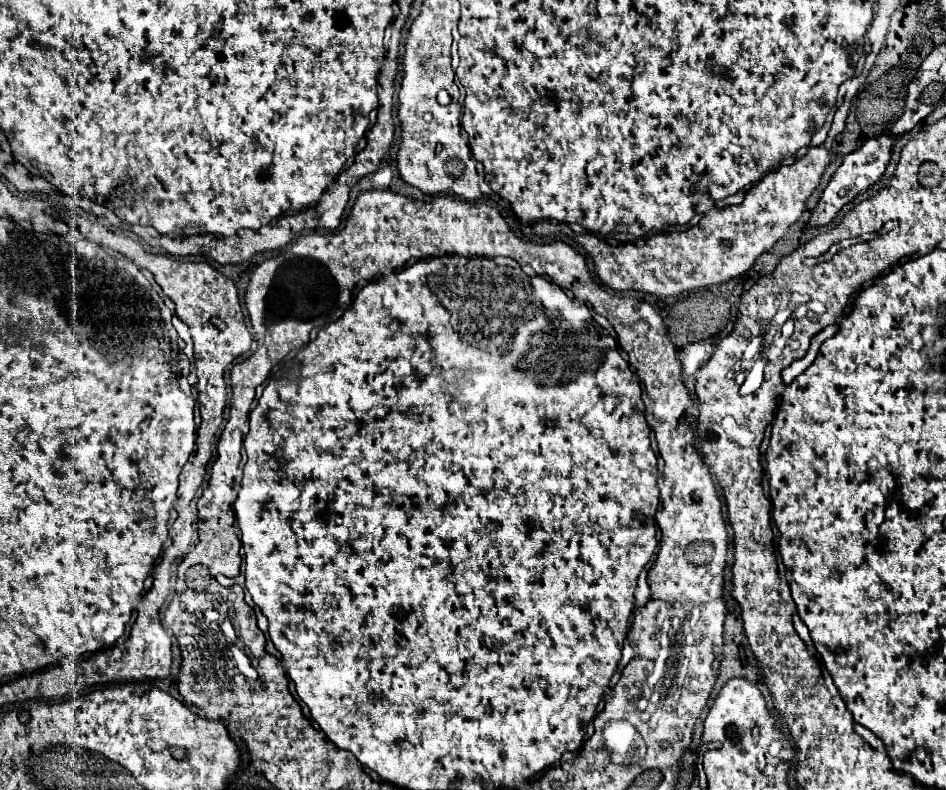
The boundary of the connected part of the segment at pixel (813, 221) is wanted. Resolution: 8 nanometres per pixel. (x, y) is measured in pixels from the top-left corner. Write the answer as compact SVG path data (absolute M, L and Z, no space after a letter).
M875 137L875 139L867 139L855 153L849 153L841 167L835 171L835 175L831 177L829 185L825 187L815 211L811 213L811 219L807 223L807 229L811 227L823 227L823 225L829 225L835 215L843 209L843 205L847 205L849 201L853 201L859 193L863 193L865 189L869 189L883 173L885 173L885 167L889 163L889 157L891 157L891 145L893 145L893 137Z

